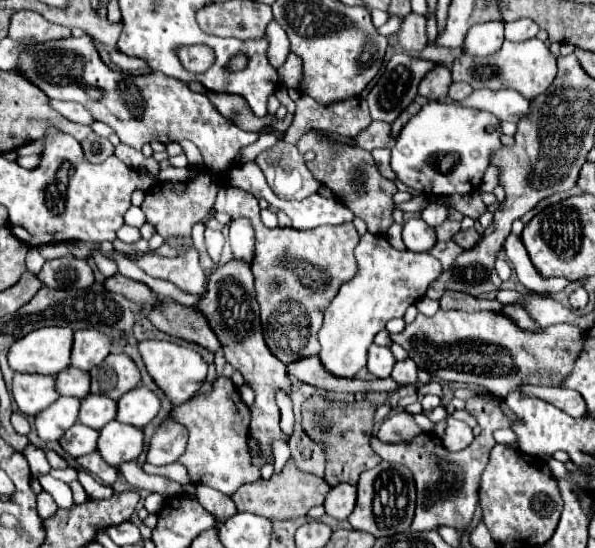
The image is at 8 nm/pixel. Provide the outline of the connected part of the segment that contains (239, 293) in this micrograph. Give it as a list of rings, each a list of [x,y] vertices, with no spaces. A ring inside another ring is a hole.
[[[200,251],[200,263],[202,269],[208,271],[208,289],[202,293],[200,301],[194,305],[204,317],[208,317],[210,329],[216,333],[216,337],[222,343],[222,351],[226,361],[230,361],[236,371],[242,373],[244,383],[254,389],[256,399],[250,405],[252,411],[252,421],[250,421],[250,431],[256,435],[256,441],[260,443],[260,449],[272,457],[270,443],[274,439],[284,439],[286,435],[280,429],[280,407],[276,403],[276,393],[292,391],[290,377],[284,369],[284,363],[272,355],[268,345],[264,343],[262,335],[262,325],[260,325],[260,305],[256,299],[256,289],[254,289],[254,275],[250,271],[250,265],[242,259],[232,259],[226,265],[214,265],[214,261],[208,257],[208,253]]]

